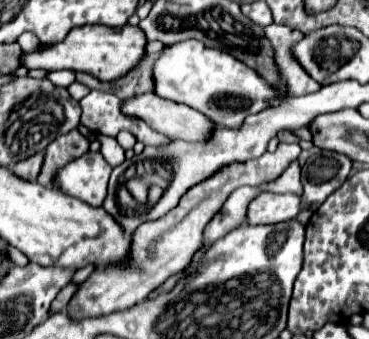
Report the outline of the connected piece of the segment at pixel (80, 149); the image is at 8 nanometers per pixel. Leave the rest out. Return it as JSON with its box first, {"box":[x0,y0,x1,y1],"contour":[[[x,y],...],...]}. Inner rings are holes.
{"box":[37,130,89,186],"contour":[[[73,130],[73,132],[67,132],[63,136],[57,136],[57,140],[53,140],[45,148],[43,168],[41,168],[41,174],[39,174],[37,182],[49,186],[51,184],[51,178],[53,178],[53,172],[61,164],[83,156],[87,150],[89,150],[89,138],[85,138],[79,130]]]}

